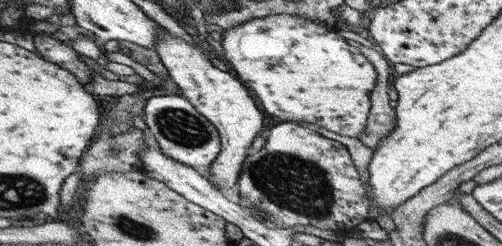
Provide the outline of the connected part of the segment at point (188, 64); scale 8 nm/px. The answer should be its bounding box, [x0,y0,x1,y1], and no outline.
[154,25,263,188]

